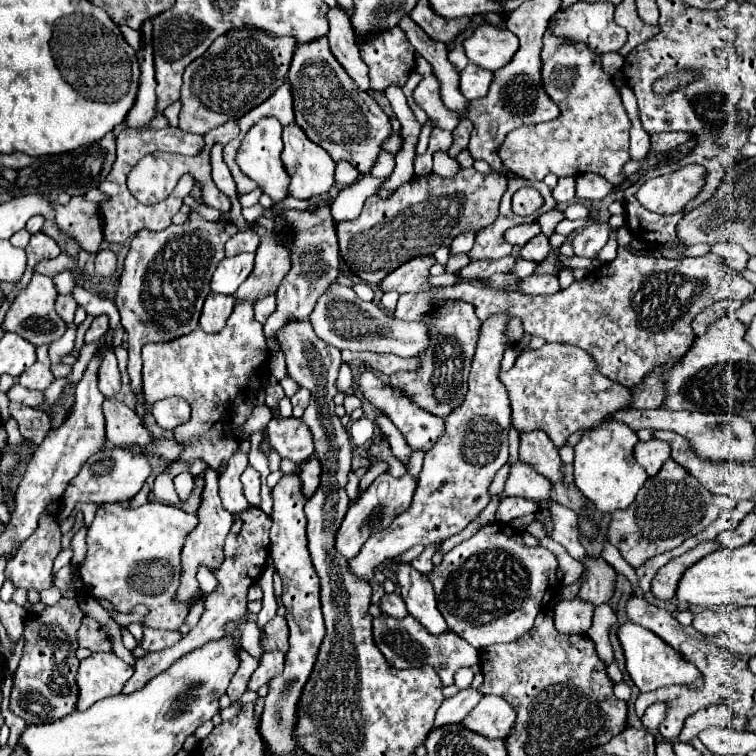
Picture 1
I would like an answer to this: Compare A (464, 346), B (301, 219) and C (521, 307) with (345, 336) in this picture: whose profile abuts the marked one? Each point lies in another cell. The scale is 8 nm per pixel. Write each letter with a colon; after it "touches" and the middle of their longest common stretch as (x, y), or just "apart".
A: touches (429, 338)
B: touches (316, 301)
C: touches (407, 319)

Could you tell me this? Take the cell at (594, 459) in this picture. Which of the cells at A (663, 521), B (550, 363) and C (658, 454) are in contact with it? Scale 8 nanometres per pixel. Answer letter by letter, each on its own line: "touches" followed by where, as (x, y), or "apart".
A: touches (633, 499)
B: touches (596, 426)
C: touches (637, 462)

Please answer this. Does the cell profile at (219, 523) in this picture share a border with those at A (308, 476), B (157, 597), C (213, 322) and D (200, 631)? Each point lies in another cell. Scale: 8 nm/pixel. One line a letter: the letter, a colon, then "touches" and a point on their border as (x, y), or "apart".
A: apart
B: touches (180, 563)
C: apart
D: touches (224, 544)

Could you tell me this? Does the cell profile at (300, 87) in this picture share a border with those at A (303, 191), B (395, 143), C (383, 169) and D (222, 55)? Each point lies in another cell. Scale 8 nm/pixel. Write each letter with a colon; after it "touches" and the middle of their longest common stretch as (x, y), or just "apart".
A: touches (315, 142)
B: touches (390, 134)
C: touches (375, 161)
D: touches (290, 62)

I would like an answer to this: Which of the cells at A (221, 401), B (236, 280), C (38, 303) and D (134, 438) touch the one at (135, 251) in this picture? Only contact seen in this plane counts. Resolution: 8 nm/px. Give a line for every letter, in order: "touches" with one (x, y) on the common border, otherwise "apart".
A: touches (156, 342)
B: touches (213, 273)
C: apart
D: touches (138, 415)

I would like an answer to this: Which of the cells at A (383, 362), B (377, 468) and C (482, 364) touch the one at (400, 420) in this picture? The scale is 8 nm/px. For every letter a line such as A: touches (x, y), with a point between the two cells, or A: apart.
A: touches (373, 371)
B: apart
C: touches (439, 437)

